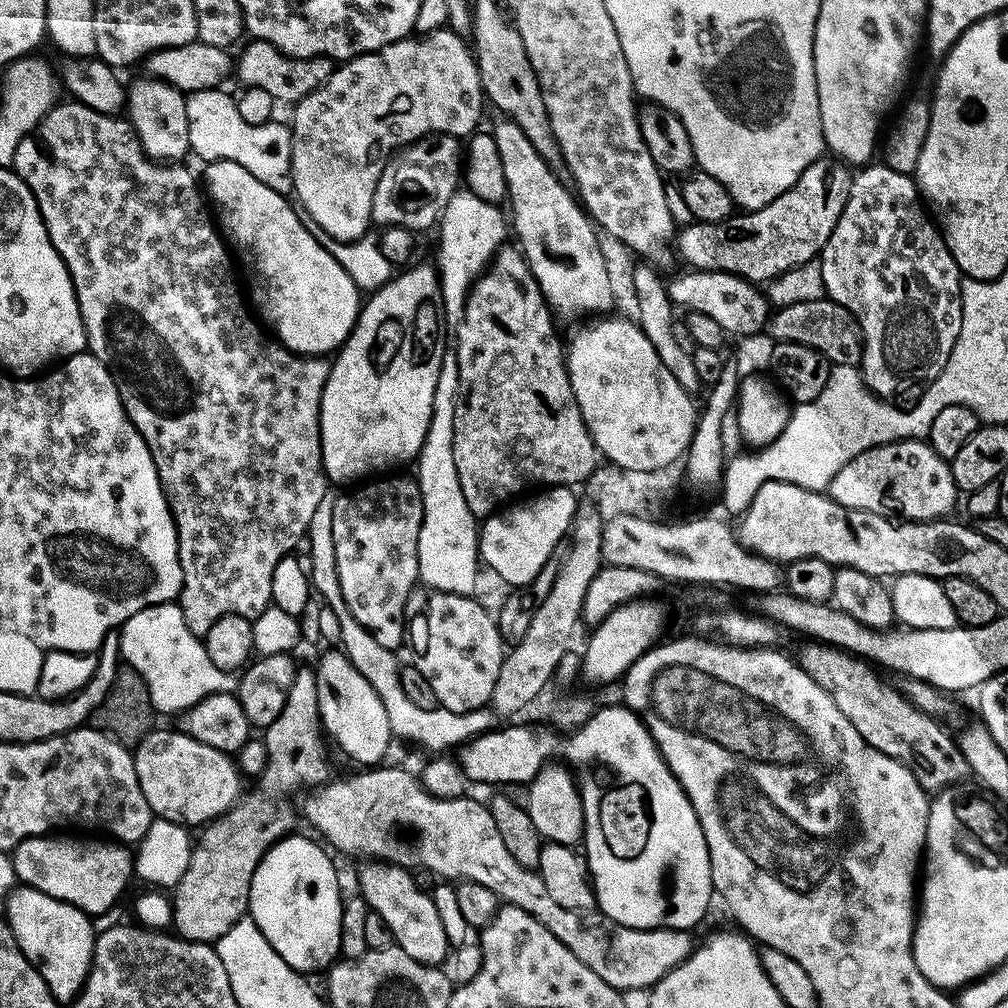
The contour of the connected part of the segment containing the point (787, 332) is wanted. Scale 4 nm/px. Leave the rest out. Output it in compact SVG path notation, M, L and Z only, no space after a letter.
M826 296L779 307L769 317L766 328L775 341L798 341L800 344L818 347L835 365L857 365L863 352L863 336L857 315L847 305Z

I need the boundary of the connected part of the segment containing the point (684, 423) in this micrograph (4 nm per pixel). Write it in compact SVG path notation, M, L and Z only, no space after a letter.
M611 316L593 319L596 320L593 324L578 329L572 341L567 341L568 381L588 433L596 443L597 453L602 454L605 461L614 461L616 466L625 470L656 470L676 462L687 453L695 433L698 404L696 406L692 401L695 400L693 393L687 392L662 364L639 324Z

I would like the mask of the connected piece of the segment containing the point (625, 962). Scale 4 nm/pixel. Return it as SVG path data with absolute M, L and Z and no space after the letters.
M372 766L367 770L360 770L357 776L352 776L349 780L336 780L336 778L329 779L328 783L309 791L307 795L303 797L304 800L304 812L302 808L302 816L309 820L334 847L340 852L345 852L348 856L368 856L364 858L383 858L389 864L398 864L402 868L409 870L415 869L416 860L424 868L429 868L432 872L437 872L440 878L447 878L452 882L459 882L461 880L476 880L479 884L482 884L494 890L496 895L500 897L501 901L516 904L520 908L524 908L527 912L531 913L532 916L537 916L542 923L561 940L562 943L567 945L574 955L582 961L586 966L590 966L590 970L594 970L594 974L598 974L598 978L602 978L604 982L615 988L621 990L627 990L630 988L646 988L651 989L652 985L657 984L666 974L670 974L670 970L674 970L684 961L687 956L692 955L694 951L694 943L692 944L691 931L683 928L631 928L625 924L619 924L617 920L613 920L611 916L607 914L581 914L578 912L571 912L568 908L563 908L554 902L554 898L551 893L548 892L547 886L544 885L542 878L540 877L539 871L533 870L525 866L525 864L519 864L514 858L514 854L510 854L510 850L506 848L506 842L502 842L502 834L498 834L498 826L494 826L494 818L488 812L487 807L479 799L475 798L459 798L459 799L444 799L442 797L433 796L431 793L424 788L421 781L411 776L404 768L384 768L385 766Z

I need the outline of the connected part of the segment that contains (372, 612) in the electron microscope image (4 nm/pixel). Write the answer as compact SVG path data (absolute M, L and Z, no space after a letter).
M391 476L372 478L351 490L339 493L334 505L333 538L338 582L341 583L342 597L349 607L350 614L374 636L379 646L396 650L400 643L405 643L406 602L420 579L418 538L424 517L424 503L419 483L413 477L411 480L408 476Z

